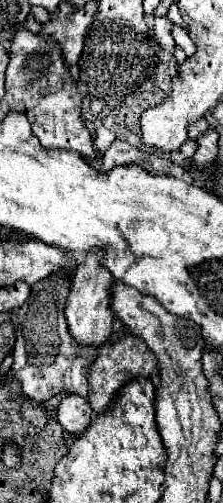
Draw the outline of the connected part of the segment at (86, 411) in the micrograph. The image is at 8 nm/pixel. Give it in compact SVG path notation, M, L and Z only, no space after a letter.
M67 396L59 404L57 418L69 434L81 436L91 424L91 406L83 396Z

